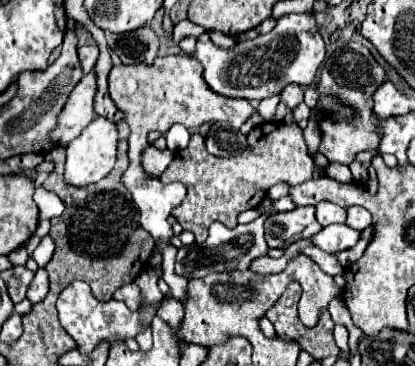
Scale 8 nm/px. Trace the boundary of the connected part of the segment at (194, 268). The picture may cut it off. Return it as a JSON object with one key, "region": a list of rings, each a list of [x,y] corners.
{"region":[[[285,196],[274,202],[273,209],[269,213],[261,215],[248,225],[236,225],[234,229],[228,229],[222,223],[214,223],[210,227],[208,239],[202,245],[194,243],[190,247],[178,249],[174,271],[186,279],[200,279],[200,277],[206,277],[208,273],[218,273],[218,271],[234,271],[234,269],[246,271],[252,259],[262,257],[268,251],[268,245],[264,241],[264,222],[271,212],[287,212],[295,208],[290,196]]]}

